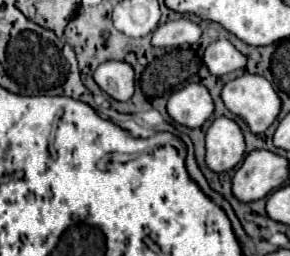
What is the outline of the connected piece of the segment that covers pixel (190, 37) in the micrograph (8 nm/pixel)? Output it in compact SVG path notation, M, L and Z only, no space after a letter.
M181 17L181 19L159 25L157 31L153 33L151 43L157 47L181 47L181 45L197 43L201 39L201 33L203 31L197 23Z

